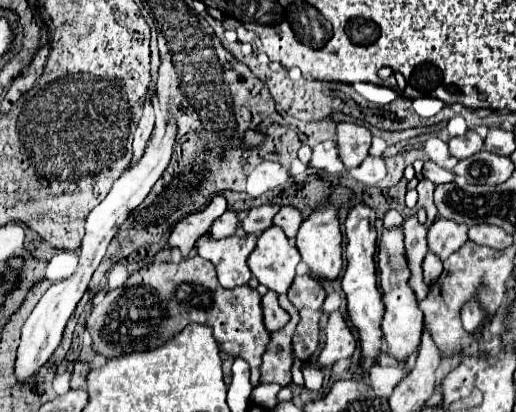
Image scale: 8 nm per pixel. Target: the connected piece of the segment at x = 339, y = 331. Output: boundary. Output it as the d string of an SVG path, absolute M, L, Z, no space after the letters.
M339 310L333 312L325 326L325 348L319 354L319 364L333 366L337 360L353 356L355 348L357 348L357 338L349 330L345 316Z

